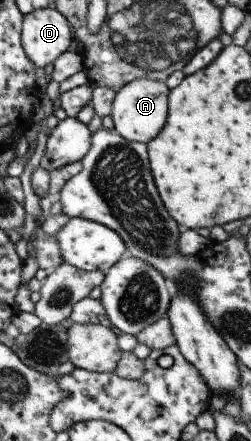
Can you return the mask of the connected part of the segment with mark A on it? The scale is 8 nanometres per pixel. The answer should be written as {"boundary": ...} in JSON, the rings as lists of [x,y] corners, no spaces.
{"boundary":[[[133,79],[121,87],[115,94],[110,108],[110,117],[115,128],[125,140],[135,143],[149,143],[158,135],[165,124],[168,104],[168,92],[164,81],[153,79]]]}

